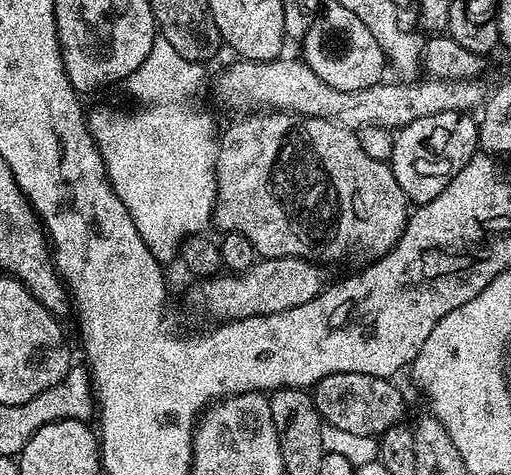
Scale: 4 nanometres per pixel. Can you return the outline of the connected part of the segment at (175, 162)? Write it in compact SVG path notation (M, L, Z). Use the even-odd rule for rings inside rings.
M158 35L151 46L151 54L143 58L143 66L123 81L123 88L135 99L145 100L146 108L130 116L116 116L109 112L107 105L97 104L87 112L89 133L97 140L97 149L105 163L105 176L111 182L113 192L119 196L119 202L127 206L135 222L135 230L139 230L143 242L147 242L155 258L162 262L178 255L182 238L200 233L200 228L210 227L213 208L217 204L219 127L211 113L200 112L195 105L188 104L188 100L195 99L201 92L201 83L205 80L205 72L201 68L204 67L198 61L183 58L167 38Z

